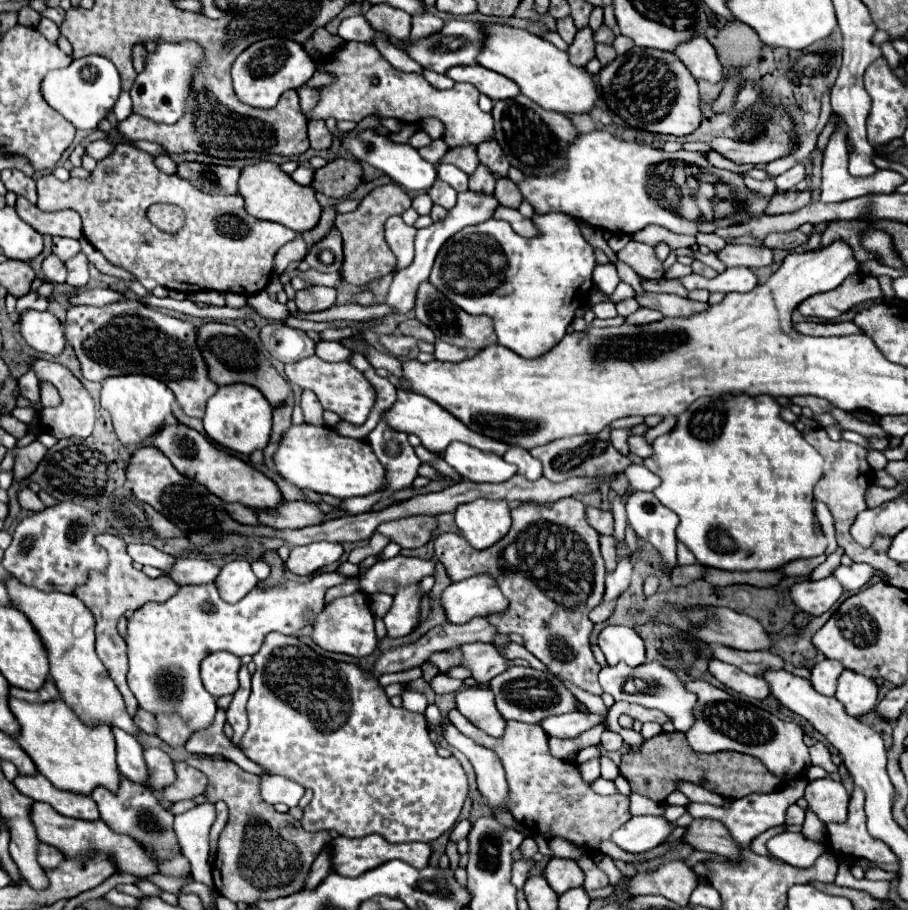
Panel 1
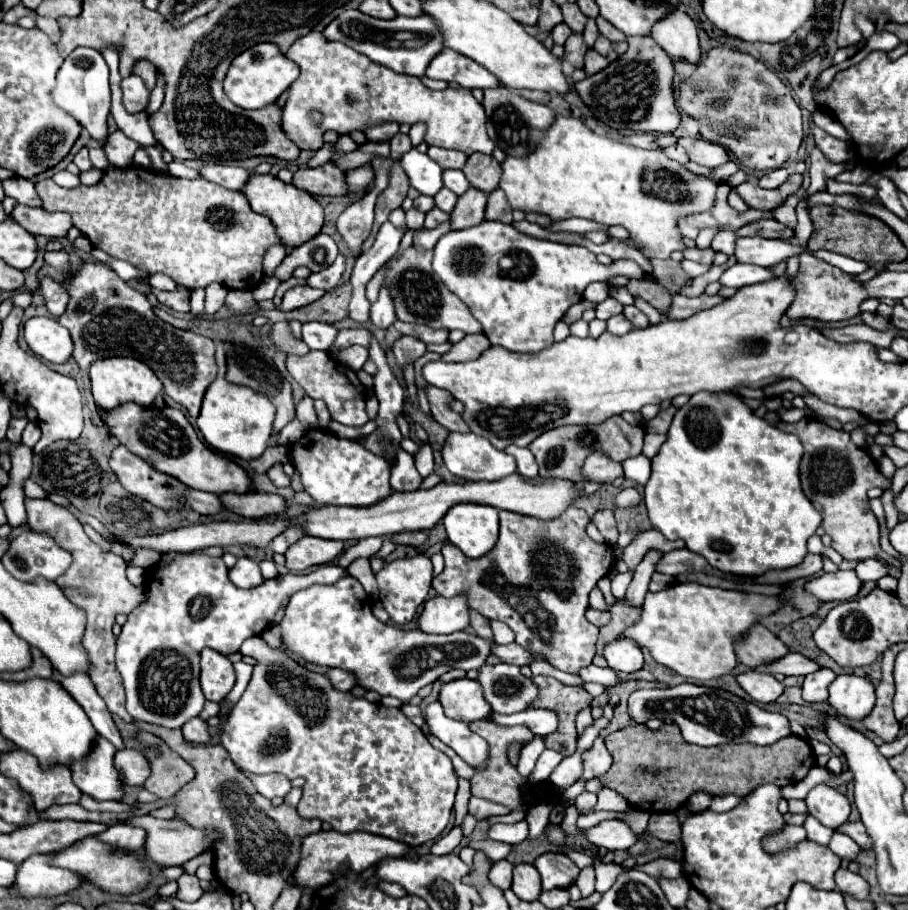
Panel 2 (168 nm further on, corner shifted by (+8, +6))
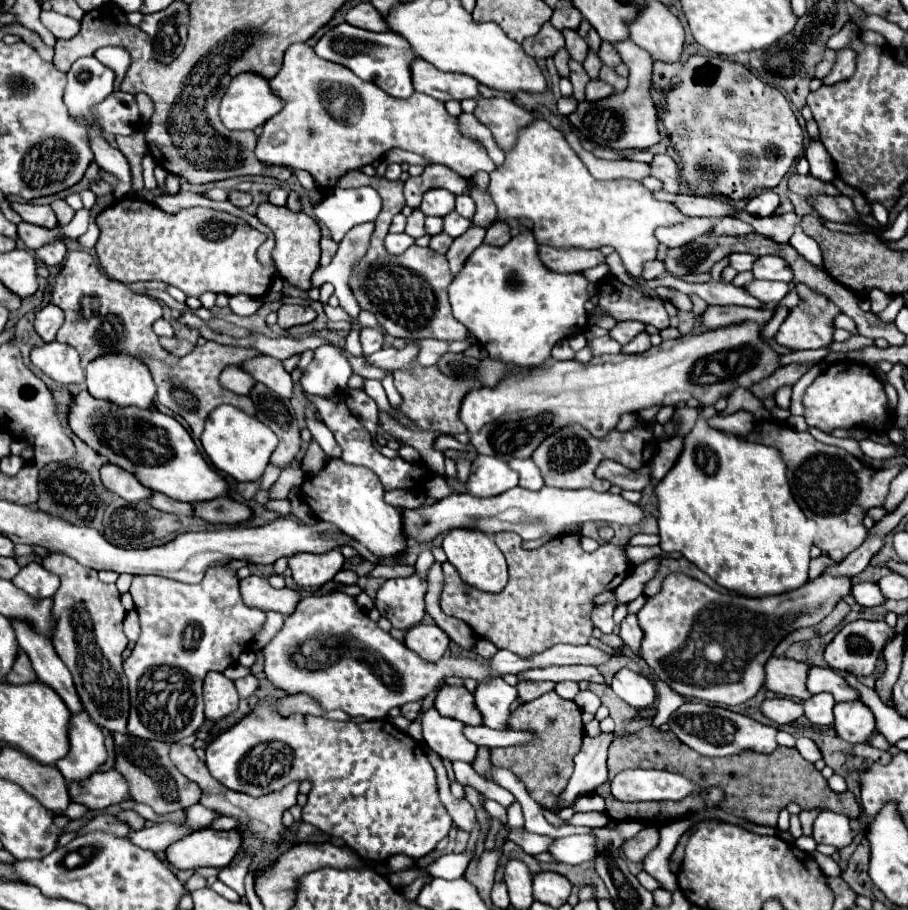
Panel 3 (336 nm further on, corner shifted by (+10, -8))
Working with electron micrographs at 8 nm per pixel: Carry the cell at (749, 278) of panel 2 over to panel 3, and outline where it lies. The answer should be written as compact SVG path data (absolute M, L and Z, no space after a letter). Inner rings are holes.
M754 280L744 286L744 290L758 298L764 300L764 304L778 304L786 294L788 294L788 284L786 282L766 282L766 280Z

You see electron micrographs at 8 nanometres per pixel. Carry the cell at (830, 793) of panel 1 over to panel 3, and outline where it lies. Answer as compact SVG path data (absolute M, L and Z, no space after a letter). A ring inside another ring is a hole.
M822 810L814 822L814 840L818 844L832 844L836 848L844 848L852 842L854 832L844 814L836 814L830 810Z

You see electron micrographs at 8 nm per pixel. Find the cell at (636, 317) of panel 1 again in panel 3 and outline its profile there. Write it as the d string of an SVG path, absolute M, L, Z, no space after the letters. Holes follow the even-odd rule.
M602 336L602 338L594 338L590 340L590 346L592 346L592 352L594 356L600 356L600 354L618 354L620 352L620 344L610 338L610 336Z

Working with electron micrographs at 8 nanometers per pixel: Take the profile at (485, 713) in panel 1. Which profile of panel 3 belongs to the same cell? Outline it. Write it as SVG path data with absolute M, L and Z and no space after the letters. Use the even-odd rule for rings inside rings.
M442 686L436 694L434 706L442 716L460 720L468 726L482 724L482 714L474 704L474 694L464 686Z

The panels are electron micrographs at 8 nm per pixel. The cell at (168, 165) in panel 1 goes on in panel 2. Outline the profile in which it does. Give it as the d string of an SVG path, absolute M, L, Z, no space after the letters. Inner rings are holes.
M172 162L172 164L168 164L168 168L170 168L170 174L172 174L172 176L176 176L176 178L188 178L188 180L200 178L198 170L188 168L184 162Z

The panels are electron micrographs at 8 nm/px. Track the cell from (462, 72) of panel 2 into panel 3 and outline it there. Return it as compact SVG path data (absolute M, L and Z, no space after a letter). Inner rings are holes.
M418 58L412 62L412 82L416 92L428 94L436 100L478 100L478 80L466 76L466 74L456 74L456 72L442 72L434 68L430 62Z

